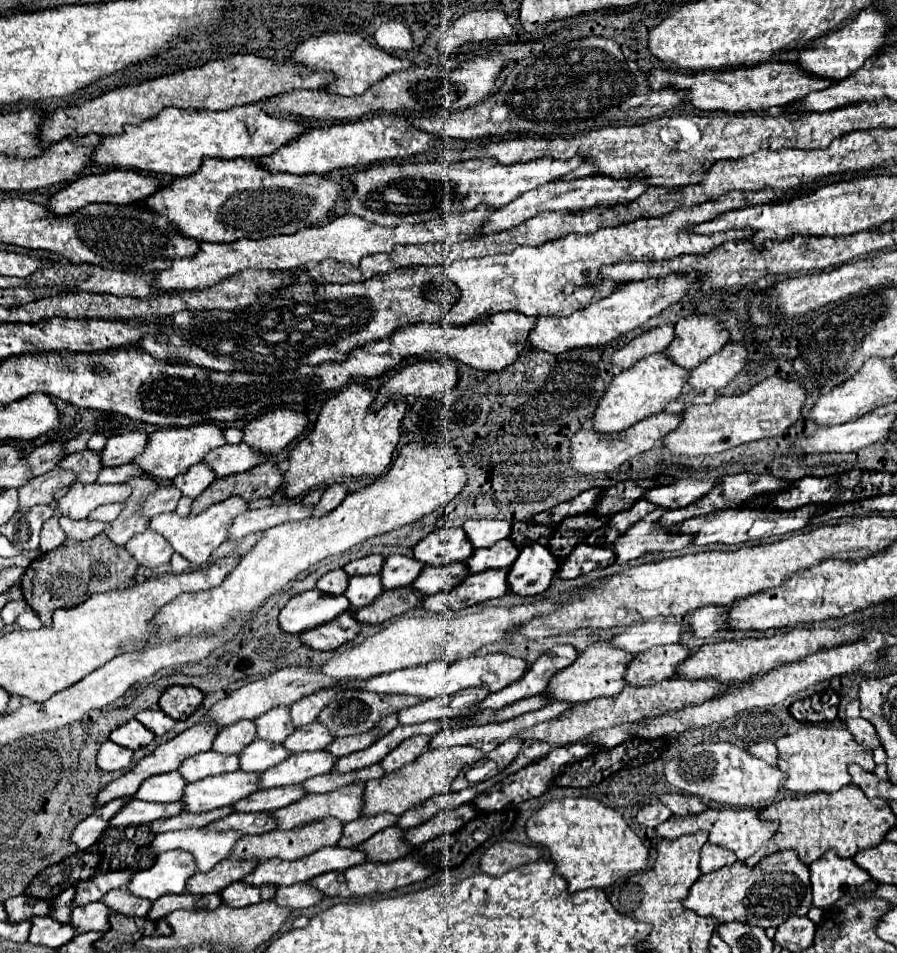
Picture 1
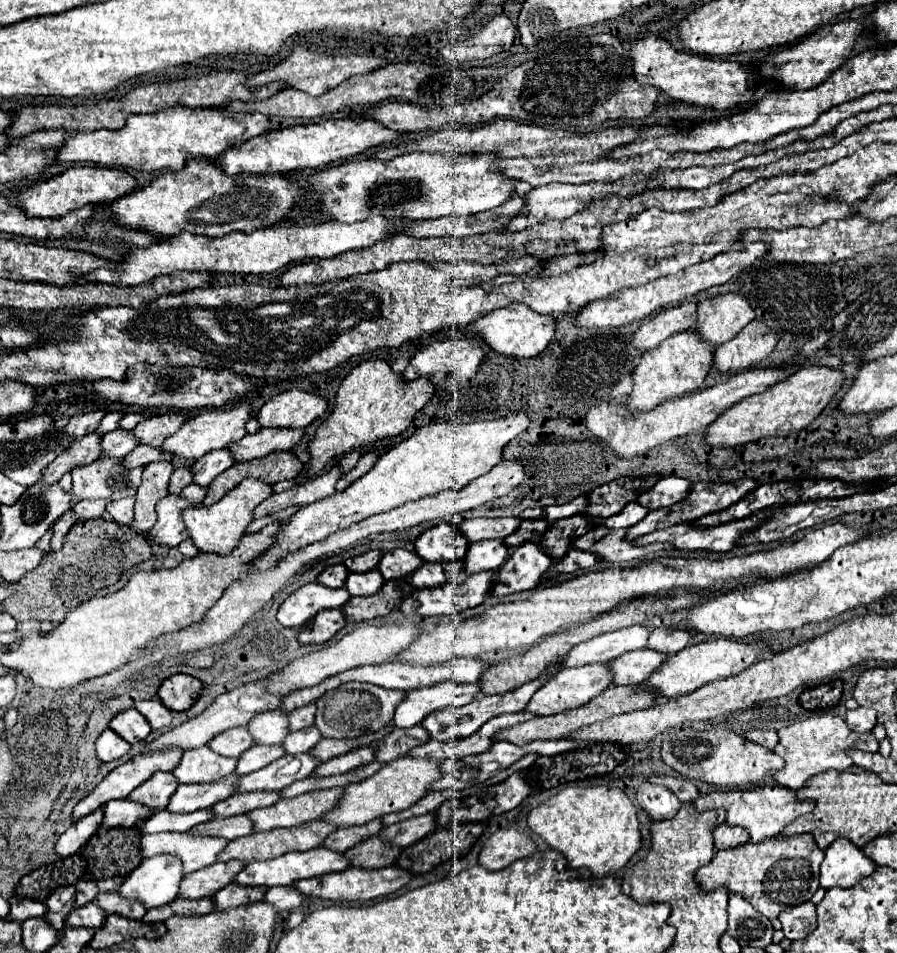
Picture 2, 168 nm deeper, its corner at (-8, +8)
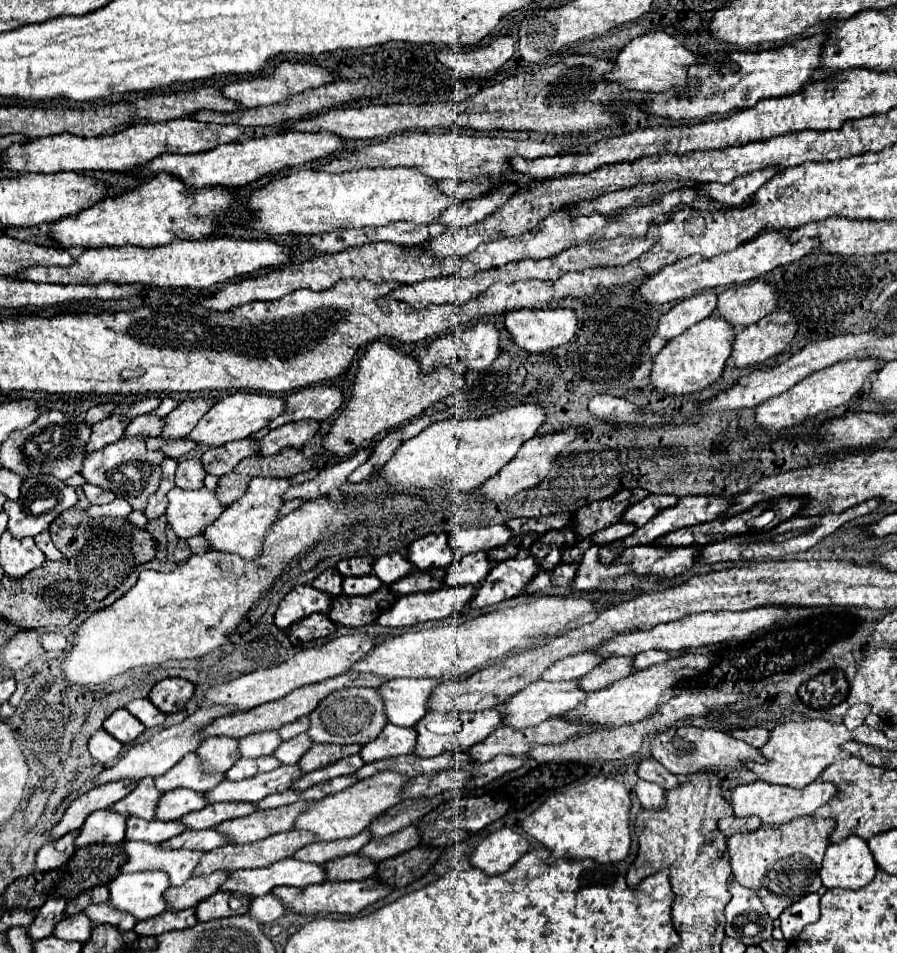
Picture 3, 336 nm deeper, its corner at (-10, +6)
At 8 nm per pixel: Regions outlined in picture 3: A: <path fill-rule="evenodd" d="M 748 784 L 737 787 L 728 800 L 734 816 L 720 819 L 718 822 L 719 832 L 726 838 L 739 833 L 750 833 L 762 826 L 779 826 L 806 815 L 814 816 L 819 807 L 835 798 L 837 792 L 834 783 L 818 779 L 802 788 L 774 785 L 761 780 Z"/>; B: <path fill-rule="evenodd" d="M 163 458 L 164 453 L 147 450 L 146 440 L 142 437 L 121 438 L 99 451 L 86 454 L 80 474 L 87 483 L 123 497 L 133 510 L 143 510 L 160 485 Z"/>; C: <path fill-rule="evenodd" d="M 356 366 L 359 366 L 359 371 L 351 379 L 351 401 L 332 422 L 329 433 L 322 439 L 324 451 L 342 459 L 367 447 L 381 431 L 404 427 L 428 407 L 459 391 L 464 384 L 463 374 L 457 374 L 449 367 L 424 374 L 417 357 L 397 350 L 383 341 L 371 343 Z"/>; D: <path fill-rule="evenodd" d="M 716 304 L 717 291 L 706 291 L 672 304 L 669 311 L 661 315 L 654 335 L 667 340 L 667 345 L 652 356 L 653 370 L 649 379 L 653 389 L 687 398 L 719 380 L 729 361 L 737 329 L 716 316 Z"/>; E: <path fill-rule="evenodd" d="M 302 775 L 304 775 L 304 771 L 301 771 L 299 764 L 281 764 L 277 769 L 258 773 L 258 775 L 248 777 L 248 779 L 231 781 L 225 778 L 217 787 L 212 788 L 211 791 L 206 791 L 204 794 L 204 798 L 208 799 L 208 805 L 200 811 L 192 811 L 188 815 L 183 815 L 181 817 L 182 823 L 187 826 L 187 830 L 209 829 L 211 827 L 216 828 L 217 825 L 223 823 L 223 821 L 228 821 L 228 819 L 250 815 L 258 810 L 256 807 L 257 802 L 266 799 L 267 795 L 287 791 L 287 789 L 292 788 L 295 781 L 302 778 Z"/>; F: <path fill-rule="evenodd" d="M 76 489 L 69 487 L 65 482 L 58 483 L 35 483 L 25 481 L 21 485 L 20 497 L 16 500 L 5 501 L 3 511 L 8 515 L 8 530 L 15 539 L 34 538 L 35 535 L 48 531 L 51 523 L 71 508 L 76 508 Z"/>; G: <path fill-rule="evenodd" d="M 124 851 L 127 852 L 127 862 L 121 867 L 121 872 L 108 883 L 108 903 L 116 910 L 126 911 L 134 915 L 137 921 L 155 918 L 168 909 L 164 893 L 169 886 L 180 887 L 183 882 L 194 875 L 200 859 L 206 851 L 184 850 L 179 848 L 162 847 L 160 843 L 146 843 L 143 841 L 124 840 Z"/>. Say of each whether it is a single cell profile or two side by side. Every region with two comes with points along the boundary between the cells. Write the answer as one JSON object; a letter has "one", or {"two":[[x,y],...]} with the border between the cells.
{"A":{"two":[[733,816],[744,817],[753,815],[762,825]]},"B":"one","C":"one","D":{"two":[[715,314],[703,318],[667,341]]},"E":{"two":[[208,803],[217,801],[247,801],[255,803]]},"F":"one","G":{"two":[[121,872],[161,869],[168,876],[170,885]]}}

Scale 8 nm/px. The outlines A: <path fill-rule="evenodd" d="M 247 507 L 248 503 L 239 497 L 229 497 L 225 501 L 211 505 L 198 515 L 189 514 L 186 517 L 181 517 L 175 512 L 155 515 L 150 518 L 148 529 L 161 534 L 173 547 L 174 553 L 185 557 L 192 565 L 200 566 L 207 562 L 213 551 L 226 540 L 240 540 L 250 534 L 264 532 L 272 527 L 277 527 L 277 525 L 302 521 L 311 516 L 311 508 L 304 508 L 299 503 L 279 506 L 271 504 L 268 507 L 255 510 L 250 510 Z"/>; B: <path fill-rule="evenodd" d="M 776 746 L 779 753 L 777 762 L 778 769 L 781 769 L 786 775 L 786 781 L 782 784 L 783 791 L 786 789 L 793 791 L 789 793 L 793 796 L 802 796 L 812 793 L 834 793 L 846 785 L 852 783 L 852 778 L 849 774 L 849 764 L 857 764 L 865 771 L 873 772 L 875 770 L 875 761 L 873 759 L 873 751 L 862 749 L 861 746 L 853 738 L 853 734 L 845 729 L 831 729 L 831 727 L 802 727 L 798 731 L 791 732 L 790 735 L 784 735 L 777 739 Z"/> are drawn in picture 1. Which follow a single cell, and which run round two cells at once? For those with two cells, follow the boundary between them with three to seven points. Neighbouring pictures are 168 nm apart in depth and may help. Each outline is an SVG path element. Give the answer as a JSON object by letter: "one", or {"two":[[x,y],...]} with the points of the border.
{"A":{"two":[[247,510],[241,512],[230,523],[227,530],[227,539]]},"B":"one"}

